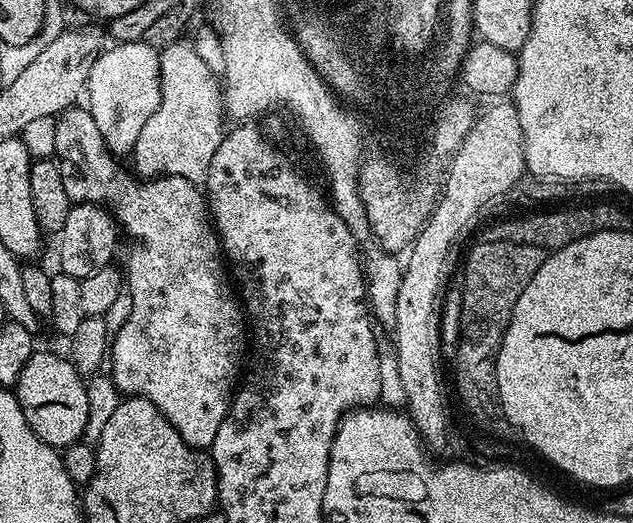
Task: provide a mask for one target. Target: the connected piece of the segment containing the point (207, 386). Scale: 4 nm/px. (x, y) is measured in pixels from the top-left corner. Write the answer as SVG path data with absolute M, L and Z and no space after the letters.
M86 106L68 107L54 122L55 155L61 169L61 181L65 181L65 193L69 193L75 203L98 203L106 207L114 215L122 234L124 231L131 238L131 256L125 266L125 287L129 295L131 291L131 312L109 343L111 379L124 396L153 401L189 446L210 448L213 437L217 437L217 429L221 429L231 410L233 388L240 374L239 362L245 359L243 343L245 347L249 335L236 288L229 282L229 271L221 254L219 236L209 218L204 192L181 176L163 175L140 182L111 154L101 137L101 129L97 129L97 121L93 121Z

